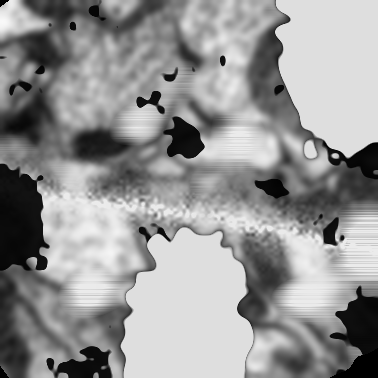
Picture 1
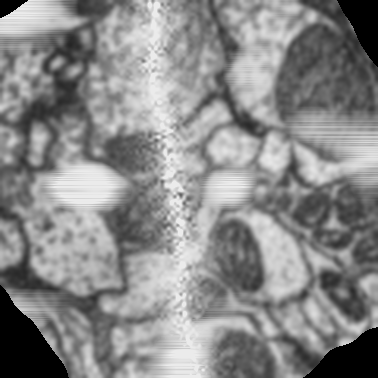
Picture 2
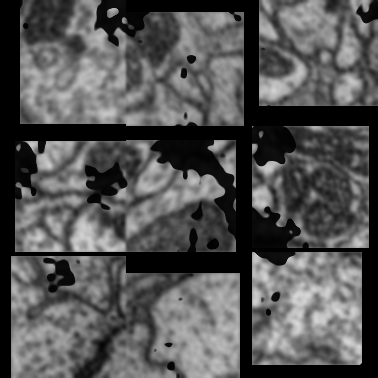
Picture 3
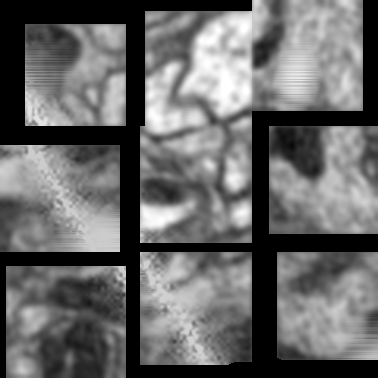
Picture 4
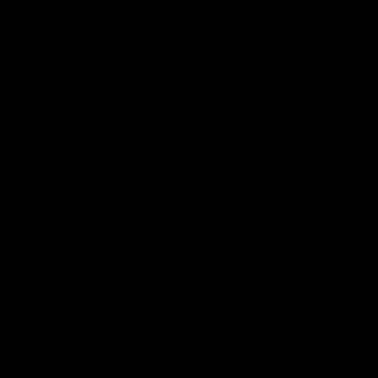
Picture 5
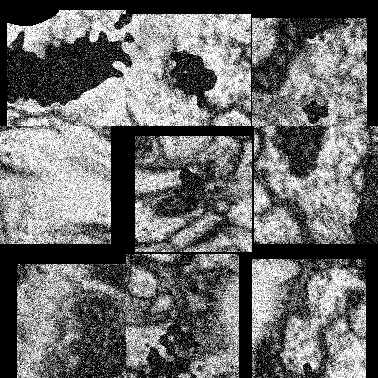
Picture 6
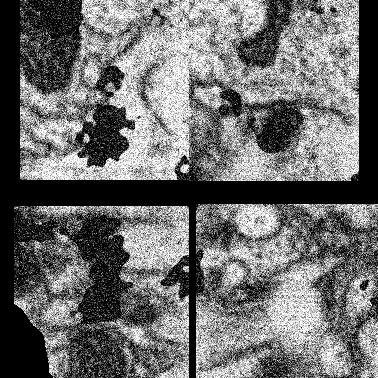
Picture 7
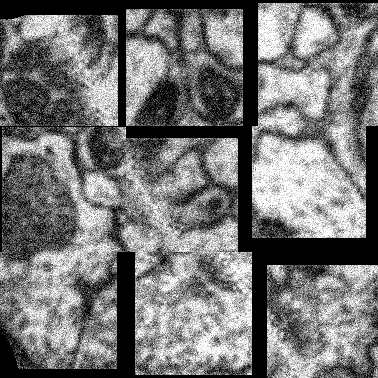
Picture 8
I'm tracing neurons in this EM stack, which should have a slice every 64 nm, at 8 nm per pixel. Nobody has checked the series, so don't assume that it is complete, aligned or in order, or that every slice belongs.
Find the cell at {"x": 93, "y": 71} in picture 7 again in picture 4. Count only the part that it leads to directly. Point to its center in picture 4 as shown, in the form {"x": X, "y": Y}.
{"x": 93, "y": 94}

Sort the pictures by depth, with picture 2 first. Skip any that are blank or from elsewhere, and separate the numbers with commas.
2, 1, 8, 3, 4, 6, 7

